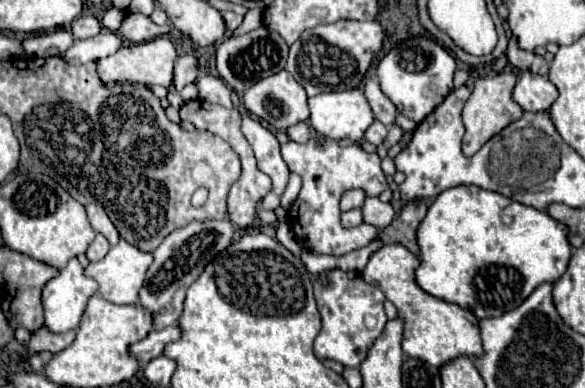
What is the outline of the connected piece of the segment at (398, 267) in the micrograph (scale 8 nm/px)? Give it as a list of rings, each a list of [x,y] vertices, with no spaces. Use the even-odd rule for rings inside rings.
[[[392,243],[376,249],[370,255],[364,271],[360,273],[362,279],[366,279],[366,283],[372,283],[378,289],[382,289],[386,299],[392,301],[394,307],[398,309],[398,317],[404,321],[404,333],[402,333],[404,353],[410,359],[420,359],[434,367],[440,367],[460,355],[468,355],[468,357],[482,355],[478,319],[472,315],[472,311],[462,309],[454,303],[446,303],[422,291],[414,281],[416,267],[418,267],[418,257],[414,257],[400,243]]]

